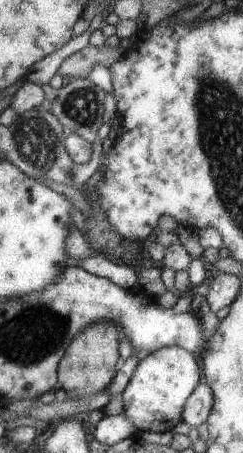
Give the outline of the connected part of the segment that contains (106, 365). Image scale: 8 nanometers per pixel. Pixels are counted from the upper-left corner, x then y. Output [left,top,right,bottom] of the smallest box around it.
[57,322,119,399]

